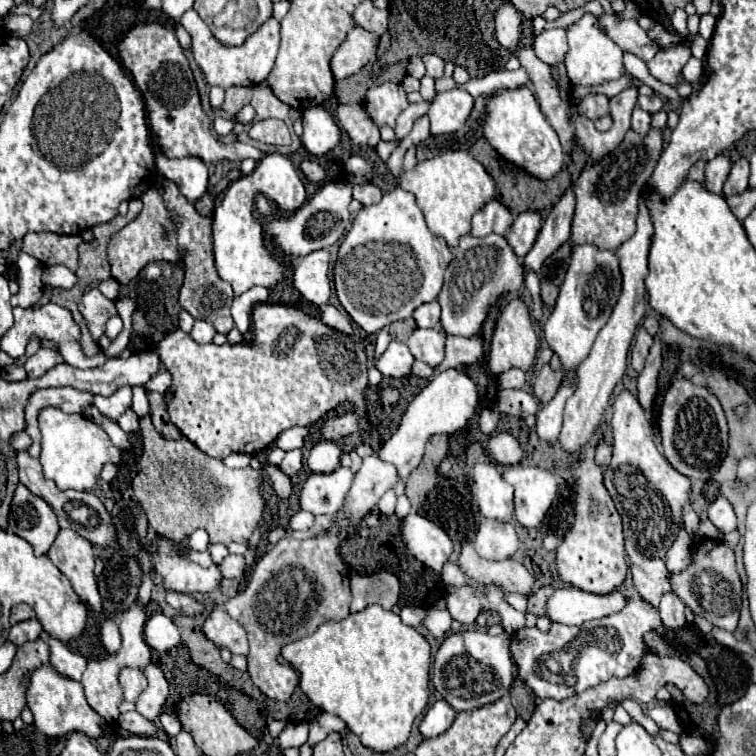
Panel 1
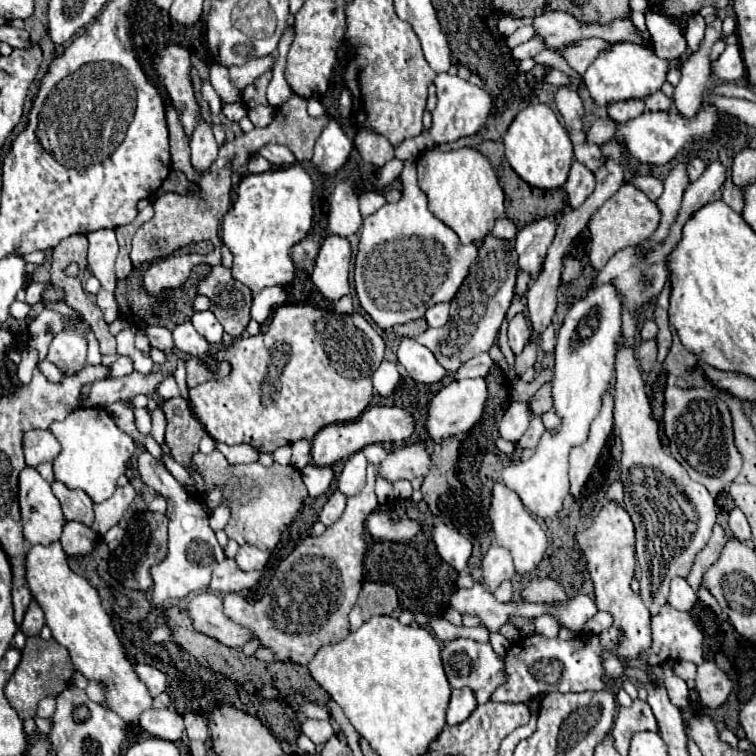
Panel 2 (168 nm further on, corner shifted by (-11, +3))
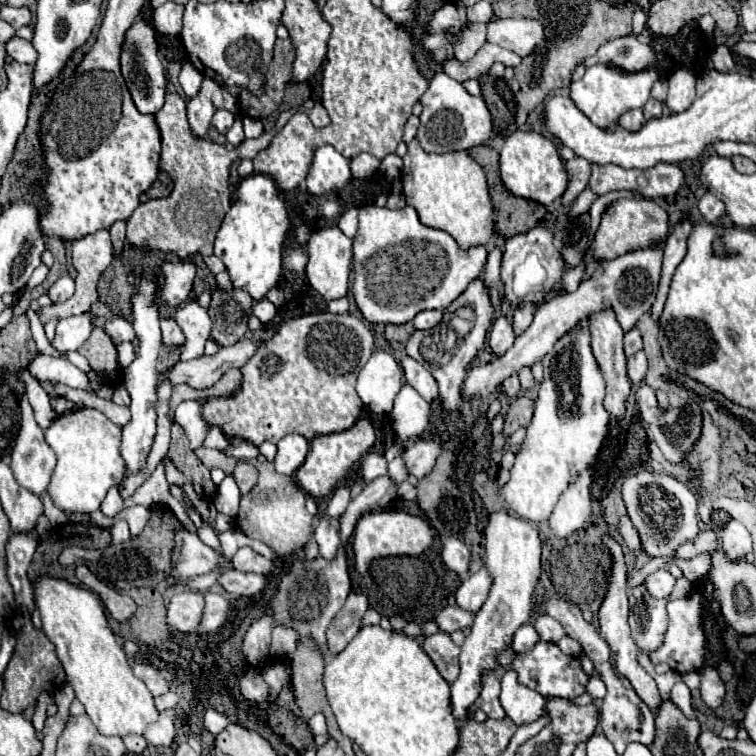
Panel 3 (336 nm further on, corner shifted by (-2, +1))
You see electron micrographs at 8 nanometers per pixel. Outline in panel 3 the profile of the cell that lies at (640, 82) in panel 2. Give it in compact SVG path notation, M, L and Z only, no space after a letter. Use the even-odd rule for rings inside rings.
M598 64L598 66L590 66L580 80L574 80L570 84L570 98L576 104L576 108L590 118L592 124L606 130L606 128L618 124L618 118L624 112L628 112L632 108L642 108L646 104L646 100L650 98L652 84L658 78L660 78L660 72L654 68L634 72L634 74L626 74L618 68Z

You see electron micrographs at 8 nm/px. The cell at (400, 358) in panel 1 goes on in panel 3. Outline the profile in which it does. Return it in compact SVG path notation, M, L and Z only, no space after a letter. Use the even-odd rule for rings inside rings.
M406 356L402 360L402 368L404 368L404 376L406 376L406 382L428 402L432 404L436 398L438 398L438 386L432 378L432 374L420 364L420 362L414 362L410 356Z

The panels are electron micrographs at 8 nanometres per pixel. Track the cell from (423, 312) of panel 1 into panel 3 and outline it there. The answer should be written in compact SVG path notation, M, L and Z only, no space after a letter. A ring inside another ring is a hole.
M424 310L412 322L414 322L414 328L428 330L428 328L434 328L440 320L442 320L442 310Z

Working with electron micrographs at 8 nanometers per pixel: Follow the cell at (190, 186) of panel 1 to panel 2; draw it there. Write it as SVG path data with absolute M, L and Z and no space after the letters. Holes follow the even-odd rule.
M201 122L191 138L191 164L197 174L209 172L211 164L217 160L219 146L215 144L215 138L211 134L211 126L207 122Z

